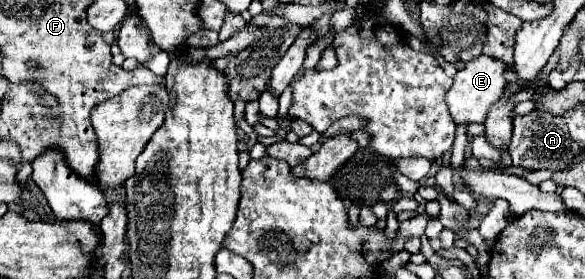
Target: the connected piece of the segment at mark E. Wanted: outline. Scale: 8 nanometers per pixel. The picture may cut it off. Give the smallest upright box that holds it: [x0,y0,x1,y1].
[445,54,507,124]

